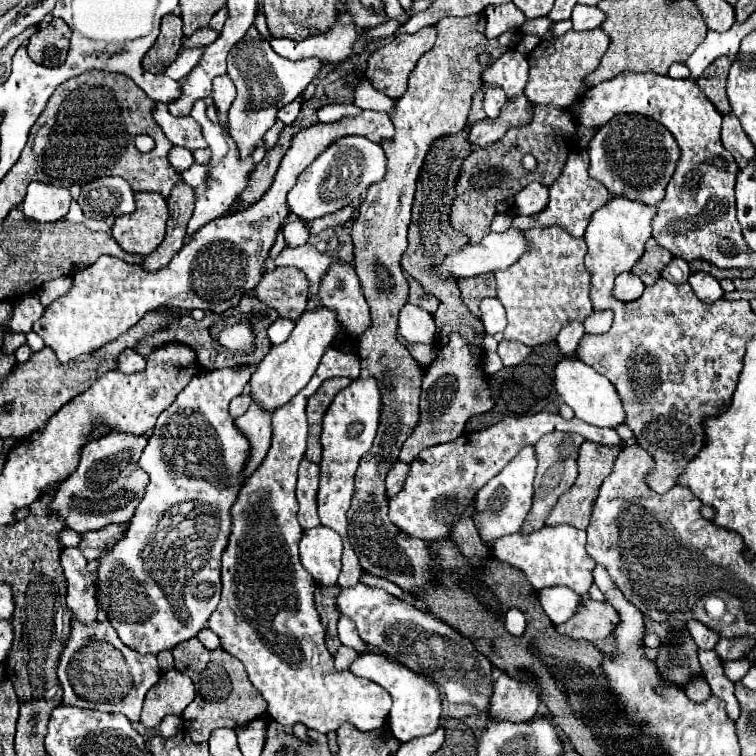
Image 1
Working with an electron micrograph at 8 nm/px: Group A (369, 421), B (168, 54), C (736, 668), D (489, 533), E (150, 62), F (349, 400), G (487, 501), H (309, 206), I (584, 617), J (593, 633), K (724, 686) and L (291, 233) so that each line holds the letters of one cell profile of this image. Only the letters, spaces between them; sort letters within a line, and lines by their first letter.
A F
B E
C
D G
H
I J
K
L

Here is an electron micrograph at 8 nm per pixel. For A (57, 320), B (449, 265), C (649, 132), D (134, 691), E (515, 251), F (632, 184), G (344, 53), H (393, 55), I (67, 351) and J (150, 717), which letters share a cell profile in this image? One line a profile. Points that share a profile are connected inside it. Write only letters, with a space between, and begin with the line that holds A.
A I
B E
C F
D
G
H
J

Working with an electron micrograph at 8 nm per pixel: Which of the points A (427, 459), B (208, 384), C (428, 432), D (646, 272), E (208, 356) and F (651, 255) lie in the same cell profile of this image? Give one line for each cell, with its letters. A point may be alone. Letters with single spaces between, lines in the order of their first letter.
A
B
C
D F
E

